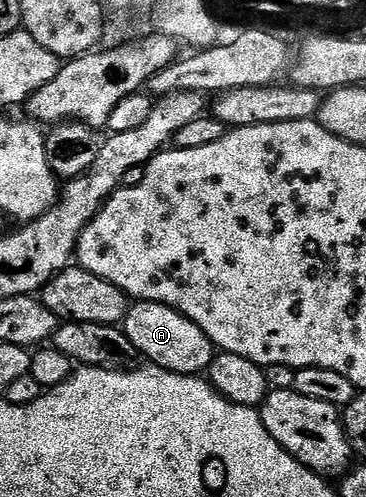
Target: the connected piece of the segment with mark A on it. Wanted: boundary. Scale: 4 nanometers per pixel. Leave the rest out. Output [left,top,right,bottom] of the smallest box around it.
[124,300,216,376]

